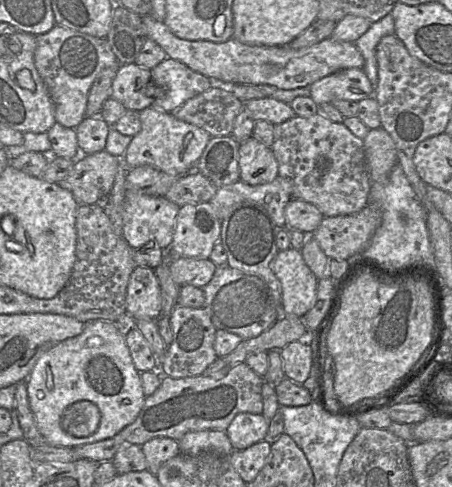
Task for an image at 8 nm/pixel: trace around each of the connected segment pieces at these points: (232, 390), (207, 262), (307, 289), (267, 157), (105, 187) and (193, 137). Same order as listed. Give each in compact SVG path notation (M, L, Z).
M245 362L236 364L221 379L204 375L183 378L162 376L157 390L145 398L136 420L117 433L113 439L119 443L142 446L156 437L168 437L179 441L184 434L191 431L226 431L238 413L262 414L264 381L264 378Z
M175 257L170 261L170 273L179 286L206 286L213 277L217 266L209 259Z
M292 247L278 251L271 262L271 268L281 284L283 314L302 317L314 305L318 279L305 263L301 251Z
M254 136L239 145L239 180L249 185L266 184L278 176L278 162L271 150Z
M106 150L80 155L70 174L57 184L69 190L79 204L104 205L113 188L120 158Z
M148 107L139 111L141 129L123 154L129 169L150 165L172 176L181 176L196 169L211 136L203 129L177 119L172 113Z

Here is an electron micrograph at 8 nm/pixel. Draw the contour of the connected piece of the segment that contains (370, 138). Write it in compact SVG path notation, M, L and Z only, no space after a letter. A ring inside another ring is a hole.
M382 127L369 130L364 138L364 152L371 181L387 183L391 170L398 164L395 144L389 133Z

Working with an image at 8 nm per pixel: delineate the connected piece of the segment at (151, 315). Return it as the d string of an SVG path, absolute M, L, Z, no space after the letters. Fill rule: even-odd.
M136 266L126 293L126 311L133 319L155 319L160 316L162 297L154 269Z

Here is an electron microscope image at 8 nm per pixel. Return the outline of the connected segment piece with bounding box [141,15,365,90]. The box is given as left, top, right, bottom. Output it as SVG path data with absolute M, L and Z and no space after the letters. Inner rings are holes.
M144 15L142 22L147 37L156 42L167 57L180 61L191 70L200 73L216 83L271 85L279 89L291 90L310 86L319 79L347 68L363 69L365 60L352 42L337 41L328 37L312 46L292 49L283 46L255 46L230 38L226 42L190 41L178 38L164 22L151 15Z

